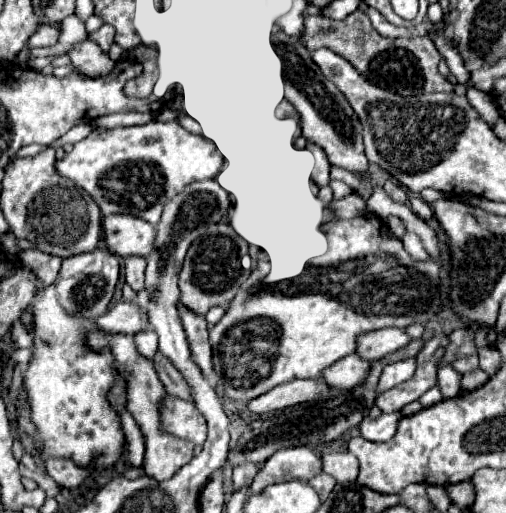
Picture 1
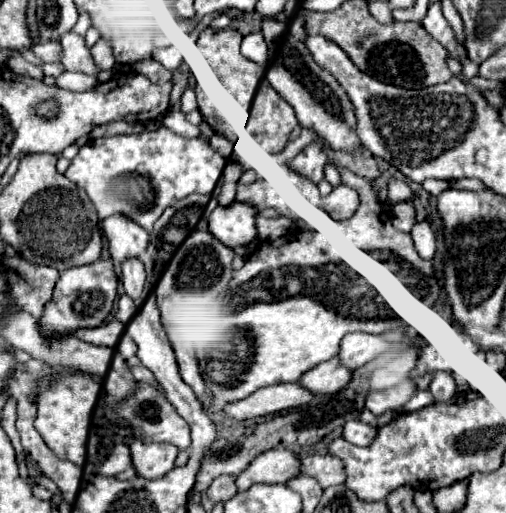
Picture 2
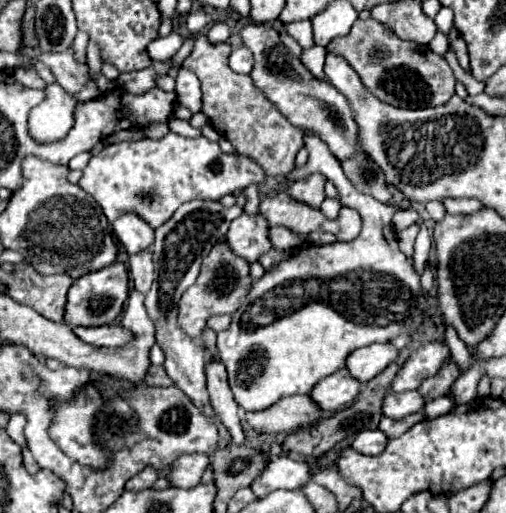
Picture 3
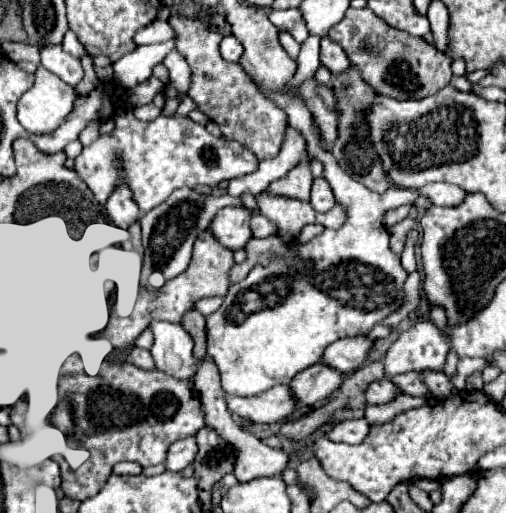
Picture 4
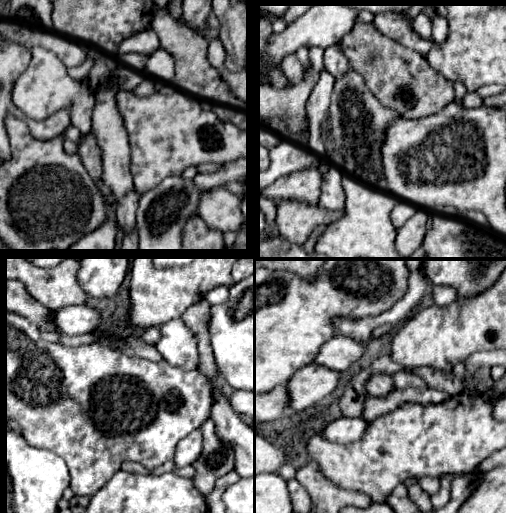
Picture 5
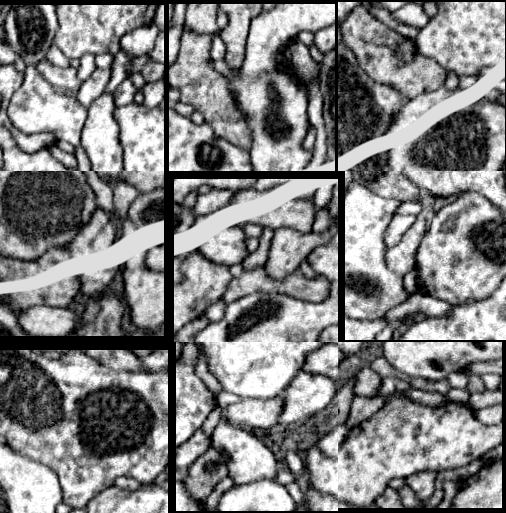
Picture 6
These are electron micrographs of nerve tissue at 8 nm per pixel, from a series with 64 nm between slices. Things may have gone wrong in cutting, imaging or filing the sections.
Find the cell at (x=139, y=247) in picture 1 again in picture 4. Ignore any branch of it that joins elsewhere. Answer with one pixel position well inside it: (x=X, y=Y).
(x=124, y=212)

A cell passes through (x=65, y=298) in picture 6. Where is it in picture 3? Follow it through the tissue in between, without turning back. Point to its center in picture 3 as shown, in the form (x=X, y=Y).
(x=47, y=294)

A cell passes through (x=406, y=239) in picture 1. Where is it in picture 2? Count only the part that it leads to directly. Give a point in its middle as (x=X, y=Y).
(x=425, y=240)

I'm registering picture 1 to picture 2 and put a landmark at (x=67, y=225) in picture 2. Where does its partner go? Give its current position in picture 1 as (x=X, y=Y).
(x=68, y=218)

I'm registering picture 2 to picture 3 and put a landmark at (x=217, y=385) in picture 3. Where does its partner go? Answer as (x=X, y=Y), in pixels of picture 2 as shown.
(x=190, y=376)

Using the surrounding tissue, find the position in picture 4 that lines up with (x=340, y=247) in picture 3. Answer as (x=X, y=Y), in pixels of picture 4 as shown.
(x=331, y=235)

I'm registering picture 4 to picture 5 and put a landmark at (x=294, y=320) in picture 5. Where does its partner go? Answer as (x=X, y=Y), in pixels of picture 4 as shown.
(x=289, y=323)

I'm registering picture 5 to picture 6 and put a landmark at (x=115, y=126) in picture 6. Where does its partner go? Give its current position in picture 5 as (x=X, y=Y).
(x=122, y=112)

